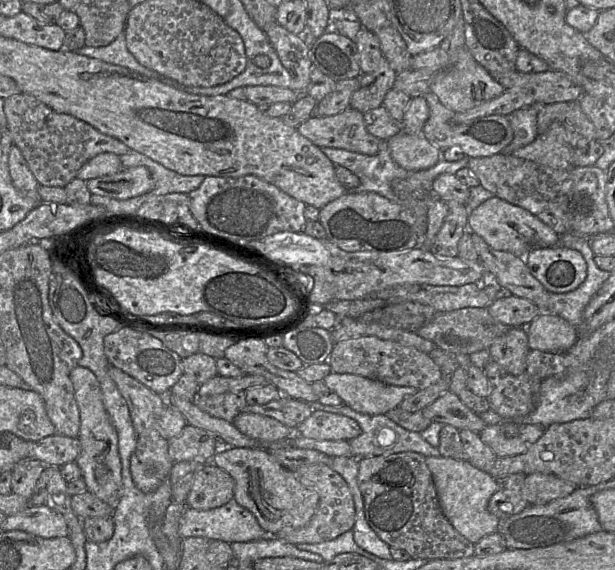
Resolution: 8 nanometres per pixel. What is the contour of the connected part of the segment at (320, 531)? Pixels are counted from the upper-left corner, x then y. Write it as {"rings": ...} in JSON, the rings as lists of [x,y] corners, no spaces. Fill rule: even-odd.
{"rings":[[[309,464],[293,470],[295,477],[304,485],[312,487],[319,494],[316,512],[303,527],[286,527],[276,537],[292,544],[319,543],[335,539],[353,529],[355,506],[352,493],[344,478],[326,464]]]}

